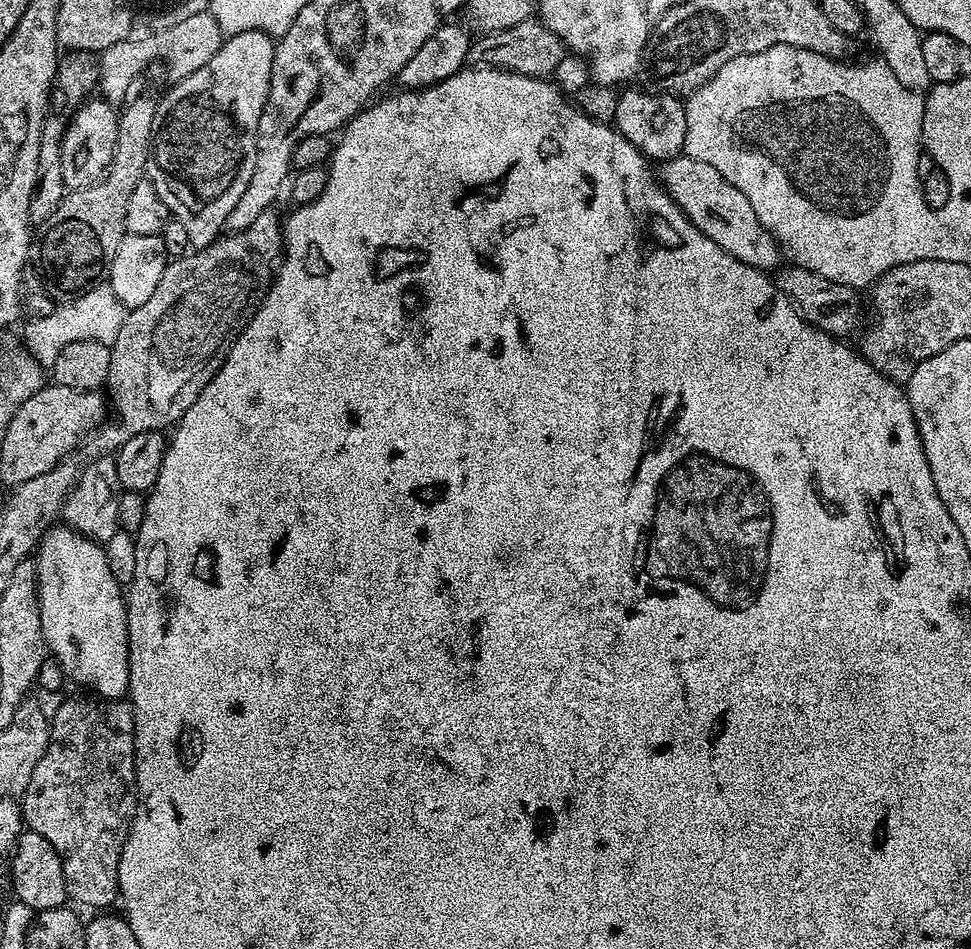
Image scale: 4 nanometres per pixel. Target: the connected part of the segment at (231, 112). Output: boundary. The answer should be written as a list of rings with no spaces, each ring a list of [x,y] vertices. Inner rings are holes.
[[[246,30],[242,34],[234,34],[225,39],[218,54],[214,54],[214,58],[210,58],[210,62],[206,62],[206,66],[194,70],[194,74],[190,74],[186,78],[175,81],[171,85],[172,89],[164,97],[159,97],[152,123],[152,149],[148,155],[146,179],[154,186],[158,198],[162,198],[171,219],[182,222],[182,226],[186,226],[186,235],[190,237],[190,245],[193,249],[209,248],[211,244],[220,239],[230,218],[230,210],[234,210],[234,206],[238,206],[238,198],[242,198],[246,186],[250,186],[250,177],[254,174],[254,158],[258,154],[256,145],[258,118],[262,118],[262,110],[266,106],[266,98],[270,94],[270,66],[274,66],[275,49],[273,37],[269,36],[267,32]]]

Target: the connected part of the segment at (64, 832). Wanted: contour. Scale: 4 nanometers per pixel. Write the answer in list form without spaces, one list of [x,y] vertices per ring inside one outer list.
[[[80,694],[84,696],[69,695],[58,708],[58,712],[50,719],[48,730],[48,745],[46,754],[34,766],[34,774],[30,777],[30,786],[22,794],[22,811],[24,822],[29,832],[42,834],[54,850],[58,850],[58,858],[62,862],[62,878],[66,878],[66,890],[68,900],[73,905],[84,908],[96,908],[92,910],[108,910],[113,903],[117,903],[120,887],[118,886],[118,862],[122,858],[122,846],[128,837],[128,831],[132,825],[132,820],[136,816],[136,727],[134,726],[134,714],[131,703],[127,699],[123,700],[101,700],[92,694]]]

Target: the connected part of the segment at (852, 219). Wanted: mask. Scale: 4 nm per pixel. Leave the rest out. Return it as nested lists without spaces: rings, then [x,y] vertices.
[[[779,44],[779,45],[778,45],[778,46],[774,46],[774,47],[773,47],[773,48],[771,48],[771,49],[770,49],[770,50],[762,50],[762,51],[761,51],[761,52],[759,52],[759,53],[758,53],[758,54],[750,54],[750,55],[749,55],[749,56],[745,56],[745,55],[743,55],[743,56],[735,56],[735,58],[733,58],[733,59],[732,59],[732,60],[731,60],[731,61],[730,61],[730,62],[726,62],[726,66],[722,66],[722,70],[718,70],[718,74],[714,74],[714,78],[710,78],[710,79],[709,79],[709,80],[707,80],[707,81],[706,81],[706,83],[705,83],[705,84],[704,84],[704,85],[703,85],[703,86],[701,86],[701,88],[699,88],[699,89],[698,89],[698,91],[696,91],[696,92],[694,92],[694,93],[691,93],[691,95],[689,95],[689,96],[688,96],[688,97],[687,97],[687,99],[685,99],[685,100],[684,100],[684,109],[685,109],[685,110],[686,110],[686,142],[685,142],[685,143],[684,143],[684,151],[683,151],[683,155],[685,155],[685,156],[689,156],[689,157],[690,157],[690,158],[698,158],[698,159],[699,159],[699,160],[701,160],[701,161],[702,161],[702,162],[706,162],[706,163],[708,163],[708,165],[710,165],[710,166],[714,166],[714,170],[718,170],[718,174],[722,174],[722,178],[726,178],[726,182],[730,182],[730,186],[738,186],[738,190],[742,190],[742,194],[746,194],[746,198],[747,198],[747,199],[748,199],[748,201],[749,201],[749,202],[750,202],[750,207],[752,207],[752,208],[753,208],[753,209],[754,209],[754,214],[758,214],[758,222],[762,222],[762,226],[766,226],[766,230],[767,230],[767,231],[768,231],[768,233],[769,233],[769,234],[770,234],[770,235],[772,235],[772,236],[774,236],[774,237],[775,237],[775,238],[776,238],[776,243],[777,243],[777,244],[779,244],[779,245],[780,245],[780,247],[781,247],[781,249],[782,249],[782,252],[783,252],[783,255],[784,255],[784,256],[785,256],[785,257],[787,257],[787,259],[788,259],[788,256],[789,256],[789,258],[790,258],[790,259],[792,259],[792,260],[789,260],[789,261],[791,261],[791,263],[792,263],[792,264],[793,264],[793,265],[795,265],[795,267],[798,267],[798,268],[805,268],[805,269],[806,269],[806,270],[814,270],[814,274],[822,274],[822,278],[830,278],[830,282],[842,282],[842,286],[850,286],[850,287],[851,287],[851,288],[854,288],[854,289],[857,289],[857,290],[863,290],[863,288],[864,288],[864,287],[865,287],[865,288],[864,288],[864,289],[867,289],[867,288],[868,288],[868,287],[869,287],[869,286],[871,286],[871,285],[873,285],[873,284],[875,284],[875,282],[876,282],[876,280],[877,280],[877,279],[878,279],[878,278],[879,278],[879,277],[880,277],[880,276],[881,276],[881,275],[882,275],[882,274],[886,274],[886,273],[887,273],[887,272],[889,272],[889,271],[890,271],[890,270],[894,270],[894,266],[902,266],[902,265],[903,265],[903,264],[909,264],[909,263],[910,263],[910,262],[922,262],[922,261],[923,261],[923,260],[942,260],[942,259],[945,259],[945,258],[948,258],[948,257],[951,257],[951,256],[952,256],[952,255],[953,255],[953,252],[954,252],[954,249],[952,249],[952,248],[951,248],[951,247],[950,247],[950,246],[942,246],[942,245],[941,245],[941,244],[940,244],[940,231],[939,231],[939,230],[938,230],[938,214],[937,214],[937,213],[936,213],[936,209],[934,209],[934,208],[931,208],[931,206],[930,206],[930,205],[929,205],[929,204],[927,204],[927,203],[926,203],[926,202],[925,202],[925,200],[924,200],[924,186],[923,186],[923,183],[922,183],[922,182],[921,182],[921,180],[920,180],[920,179],[919,179],[919,178],[918,178],[918,173],[917,173],[917,163],[918,163],[918,156],[919,156],[919,154],[920,154],[920,152],[921,152],[921,151],[922,151],[922,141],[921,141],[921,138],[920,138],[920,135],[921,135],[921,134],[922,134],[922,114],[923,114],[923,113],[924,113],[924,96],[923,96],[923,95],[921,95],[921,93],[920,93],[920,92],[919,92],[919,91],[916,91],[916,90],[914,90],[914,89],[907,89],[907,88],[905,88],[905,87],[904,87],[904,86],[902,86],[902,83],[900,83],[900,82],[898,82],[898,79],[896,79],[896,78],[894,78],[894,73],[893,73],[893,71],[892,71],[892,70],[890,70],[890,66],[888,66],[888,65],[887,65],[887,62],[885,62],[885,60],[881,60],[881,59],[879,59],[879,58],[873,58],[873,60],[868,60],[868,61],[866,61],[866,62],[865,62],[865,64],[848,64],[848,63],[852,63],[852,62],[845,62],[845,61],[844,61],[844,60],[831,60],[831,59],[830,59],[830,58],[828,58],[828,57],[826,57],[826,56],[823,56],[823,55],[822,55],[822,54],[814,54],[814,53],[813,53],[813,52],[811,52],[811,51],[810,51],[810,50],[802,50],[802,49],[801,49],[801,48],[795,48],[795,47],[794,47],[794,46],[786,46],[786,45],[785,45],[785,44]]]

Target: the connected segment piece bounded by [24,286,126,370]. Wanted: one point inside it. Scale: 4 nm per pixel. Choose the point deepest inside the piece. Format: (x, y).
(96, 315)

